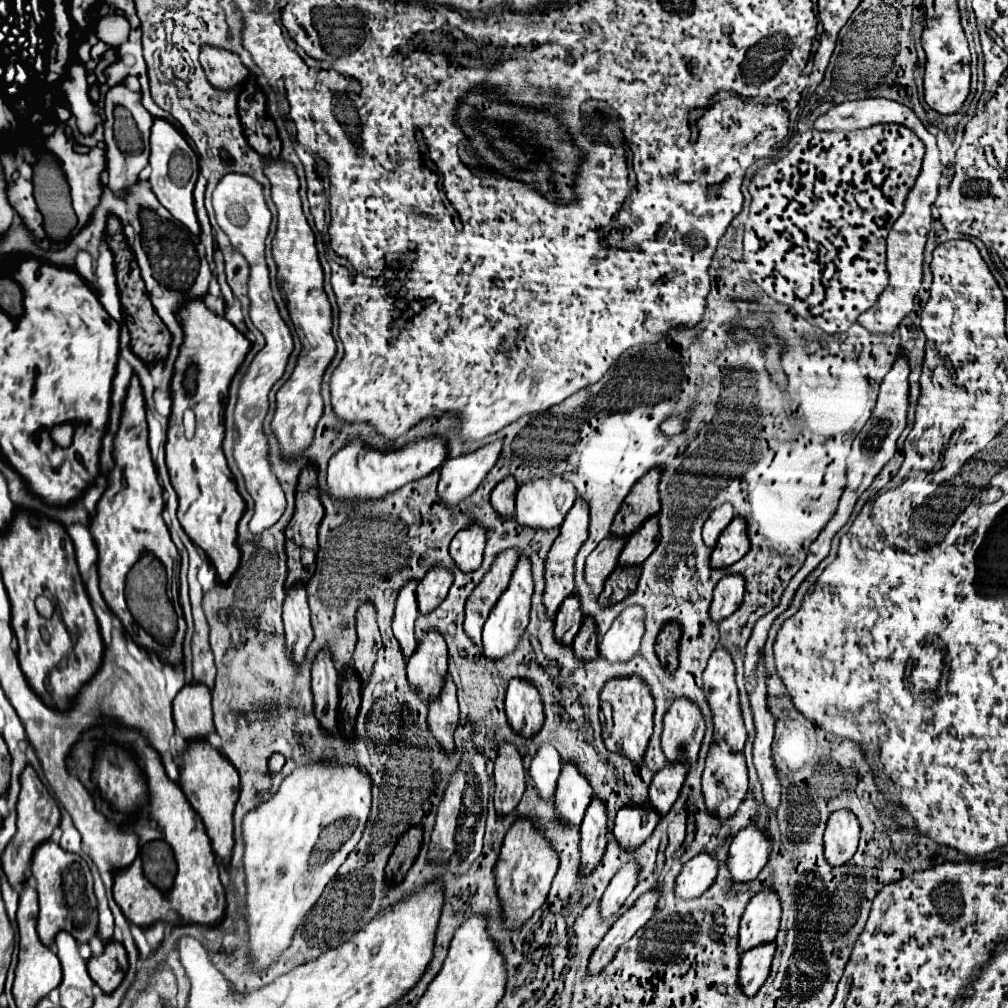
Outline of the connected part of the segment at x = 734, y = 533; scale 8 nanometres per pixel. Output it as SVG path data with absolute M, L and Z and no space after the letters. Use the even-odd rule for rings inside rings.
M733 518L731 524L723 530L717 546L711 554L711 568L727 568L741 560L749 550L749 538L745 532L745 520Z

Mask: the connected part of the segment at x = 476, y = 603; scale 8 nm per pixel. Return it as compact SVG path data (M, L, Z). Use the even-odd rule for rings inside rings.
M517 550L501 552L495 558L491 570L485 574L485 578L479 582L479 586L473 590L473 594L467 600L465 634L473 640L475 646L481 646L481 630L485 626L485 620L489 618L489 612L493 610L501 594L507 590L517 562L519 562Z

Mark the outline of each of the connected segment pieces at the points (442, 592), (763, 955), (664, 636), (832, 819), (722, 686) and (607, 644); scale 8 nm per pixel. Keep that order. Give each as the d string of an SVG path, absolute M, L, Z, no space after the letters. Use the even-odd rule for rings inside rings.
M439 566L429 570L429 574L417 584L417 604L421 614L431 614L447 598L453 576Z
M769 942L769 946L757 946L757 950L749 950L749 954L741 956L739 988L745 996L755 996L765 978L769 976L773 952L775 942Z
M669 624L663 628L663 632L657 636L657 644L655 644L655 652L663 664L663 668L673 674L677 672L677 648L679 648L679 638L681 638L681 630L679 624Z
M839 810L829 816L825 830L825 860L831 866L847 864L859 844L859 822L847 812Z
M717 648L711 654L709 664L703 672L703 690L705 690L707 702L711 706L711 712L713 712L715 740L723 742L731 752L743 752L747 732L745 732L741 708L739 708L739 694L737 694L737 684L735 684L735 666L733 666L733 660L725 648Z
M631 606L623 610L609 632L603 636L599 650L601 656L611 664L627 664L639 650L643 638L643 610L639 606Z

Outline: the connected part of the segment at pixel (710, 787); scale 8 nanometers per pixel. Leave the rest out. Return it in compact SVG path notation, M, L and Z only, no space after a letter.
M713 742L709 756L707 756L707 762L705 762L705 772L703 772L703 798L705 798L707 810L715 818L727 820L741 806L747 790L749 790L749 778L747 778L743 754L729 754L729 750L725 750L723 744Z

